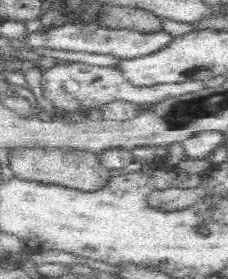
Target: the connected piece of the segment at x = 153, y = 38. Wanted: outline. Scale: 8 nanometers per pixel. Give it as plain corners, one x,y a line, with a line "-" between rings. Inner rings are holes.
67,24
63,27
46,29
43,34
29,34
25,41
30,48
38,50
48,47
55,50
111,55
115,58
140,58
166,50
176,37
171,32
144,33
126,29
112,30
93,24

